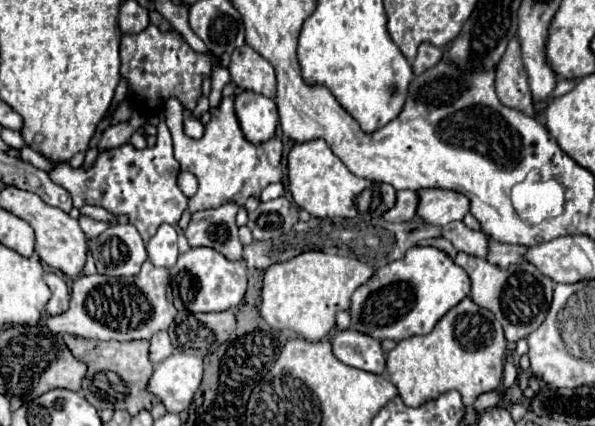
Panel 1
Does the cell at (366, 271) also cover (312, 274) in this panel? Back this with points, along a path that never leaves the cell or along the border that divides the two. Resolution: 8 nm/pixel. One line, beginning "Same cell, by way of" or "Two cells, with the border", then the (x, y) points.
Same cell, by way of (312, 269)

